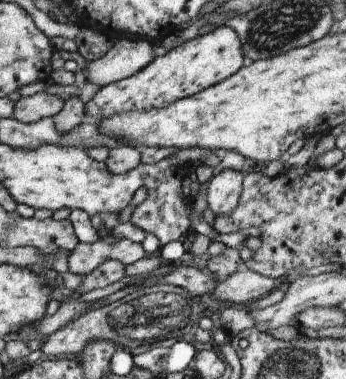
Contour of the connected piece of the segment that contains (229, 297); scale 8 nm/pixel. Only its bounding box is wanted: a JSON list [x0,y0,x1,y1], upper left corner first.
[212,270,276,305]

